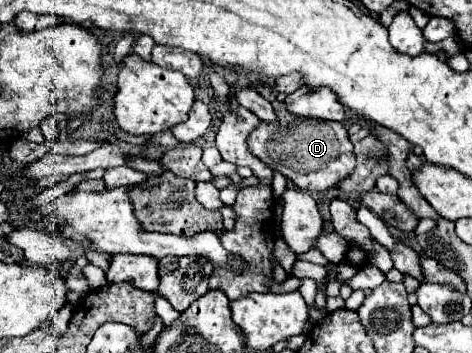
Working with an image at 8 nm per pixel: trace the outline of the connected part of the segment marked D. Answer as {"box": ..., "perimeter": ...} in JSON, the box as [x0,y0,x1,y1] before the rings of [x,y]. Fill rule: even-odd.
{"box":[248,102,356,192],"perimeter":[[[274,102],[278,122],[262,122],[248,138],[250,152],[264,160],[272,170],[282,172],[294,182],[294,186],[306,192],[322,192],[334,188],[342,178],[348,178],[354,172],[356,158],[348,132],[340,122],[314,120],[314,118],[294,118],[286,112],[282,102]]]}

